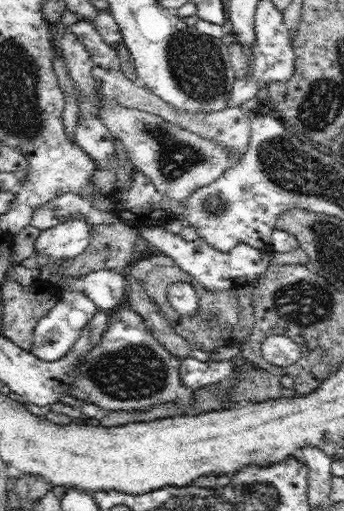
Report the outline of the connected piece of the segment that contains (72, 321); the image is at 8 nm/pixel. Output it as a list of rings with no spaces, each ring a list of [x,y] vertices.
[[[66,288],[62,290],[56,306],[42,317],[34,328],[34,342],[30,353],[41,360],[54,362],[62,357],[76,344],[90,319],[100,310],[84,291]]]

